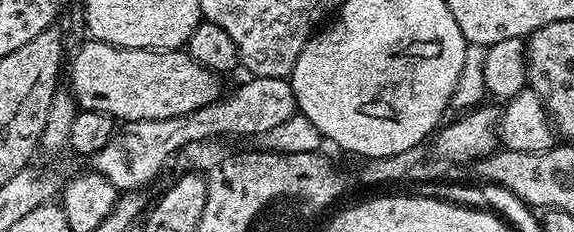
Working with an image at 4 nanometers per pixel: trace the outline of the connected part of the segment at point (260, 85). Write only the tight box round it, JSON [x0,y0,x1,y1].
[92,77,297,192]

